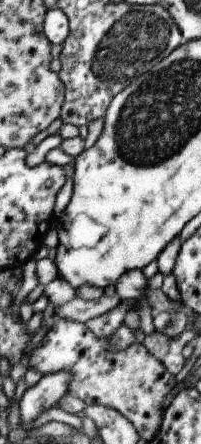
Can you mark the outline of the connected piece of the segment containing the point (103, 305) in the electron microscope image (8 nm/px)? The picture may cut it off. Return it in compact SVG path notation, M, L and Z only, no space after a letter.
M102 295L98 299L84 301L80 297L74 297L72 301L54 307L54 314L61 319L70 319L77 323L85 323L88 319L93 319L103 315L118 306L119 298L116 295Z

